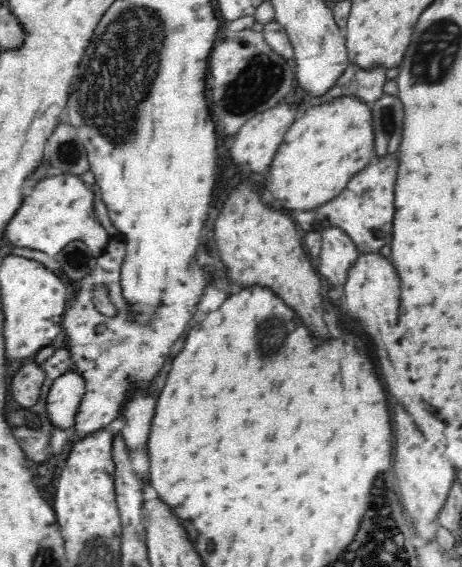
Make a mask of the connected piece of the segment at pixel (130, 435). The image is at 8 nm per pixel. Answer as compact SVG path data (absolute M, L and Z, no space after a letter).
M141 392L135 394L133 402L127 404L125 412L122 412L122 416L125 414L129 418L129 424L120 433L131 448L135 448L137 444L147 440L151 420L153 420L153 412L155 412L155 400L147 398Z

